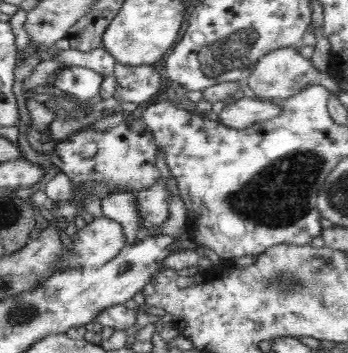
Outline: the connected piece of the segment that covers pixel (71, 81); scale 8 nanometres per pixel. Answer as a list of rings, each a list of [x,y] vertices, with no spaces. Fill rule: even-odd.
[[[79,66],[57,69],[55,72],[55,84],[69,96],[69,100],[76,100],[81,103],[88,103],[92,98],[100,94],[100,87],[104,78],[96,71]]]

